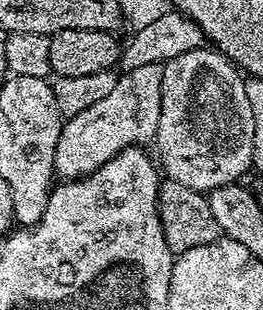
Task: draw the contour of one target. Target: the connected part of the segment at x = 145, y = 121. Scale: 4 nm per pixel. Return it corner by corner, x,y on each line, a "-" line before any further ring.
159,63
144,64
141,68
118,74
116,88
112,88
109,96
104,96
104,100
99,100
97,104
92,104
92,108
84,108
76,116
65,119
62,124
62,131
59,134
59,142
56,144
54,173
59,179
73,180
75,178
85,178
87,174
96,172
112,156
124,152
130,146
141,147
142,142
146,142
155,137
160,124
160,88
162,87
162,66

